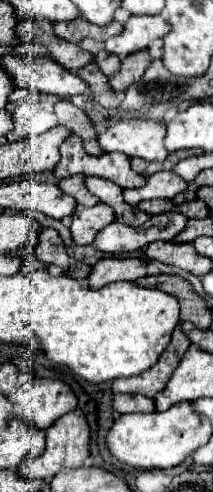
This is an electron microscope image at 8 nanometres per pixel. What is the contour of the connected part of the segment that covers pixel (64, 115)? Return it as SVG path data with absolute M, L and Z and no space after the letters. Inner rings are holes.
M61 99L55 105L55 113L59 117L59 125L69 127L75 135L81 135L83 143L85 143L85 151L89 155L101 155L105 153L99 143L97 143L97 131L95 125L91 123L91 119L85 115L85 111L81 111L79 107L75 107L71 101Z

